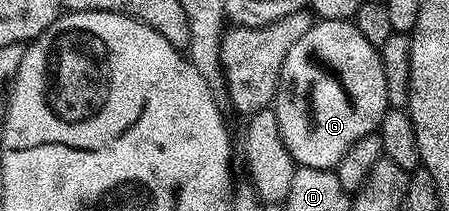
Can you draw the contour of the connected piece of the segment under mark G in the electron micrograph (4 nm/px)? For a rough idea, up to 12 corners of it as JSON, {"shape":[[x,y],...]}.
{"shape":[[351,20],[288,49],[272,109],[297,166],[337,168],[388,109]]}

